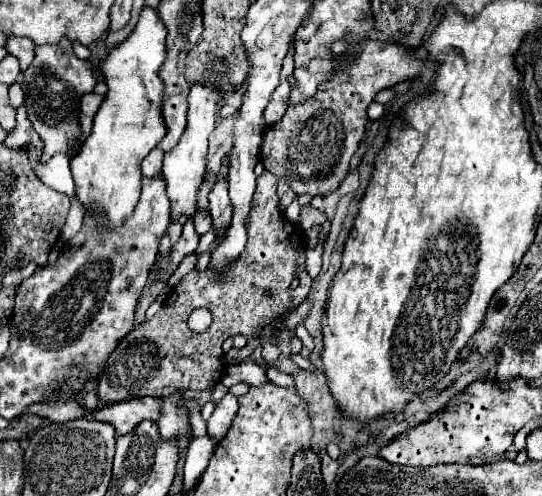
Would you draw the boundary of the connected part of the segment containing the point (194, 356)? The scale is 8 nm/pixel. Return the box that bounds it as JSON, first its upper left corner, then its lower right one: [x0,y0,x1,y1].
[97,171,313,403]

